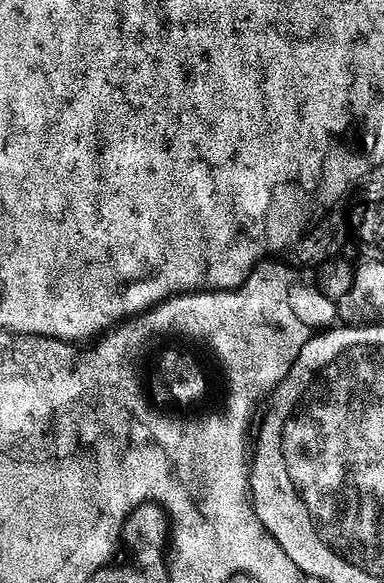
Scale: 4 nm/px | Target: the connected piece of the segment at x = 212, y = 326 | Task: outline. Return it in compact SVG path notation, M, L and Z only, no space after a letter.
M265 260L250 269L249 276L237 287L231 289L191 290L176 293L164 303L165 318L169 322L181 322L179 330L182 338L198 338L207 346L213 346L215 354L221 354L225 370L240 372L267 372L266 385L274 385L277 378L283 376L287 366L297 361L299 350L309 341L311 329L305 320L295 314L288 293L292 289L293 272L288 263Z

